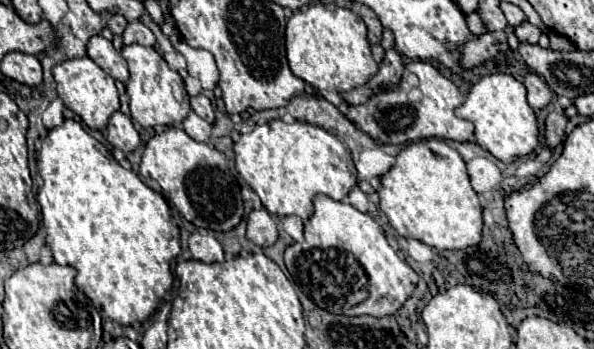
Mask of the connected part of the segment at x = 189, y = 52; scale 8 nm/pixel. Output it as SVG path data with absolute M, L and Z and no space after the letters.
M178 34L168 36L172 46L176 48L176 52L180 52L186 58L188 64L188 74L198 78L202 82L204 90L214 90L218 84L218 68L214 62L214 56L206 50L198 50L198 48L190 48Z

